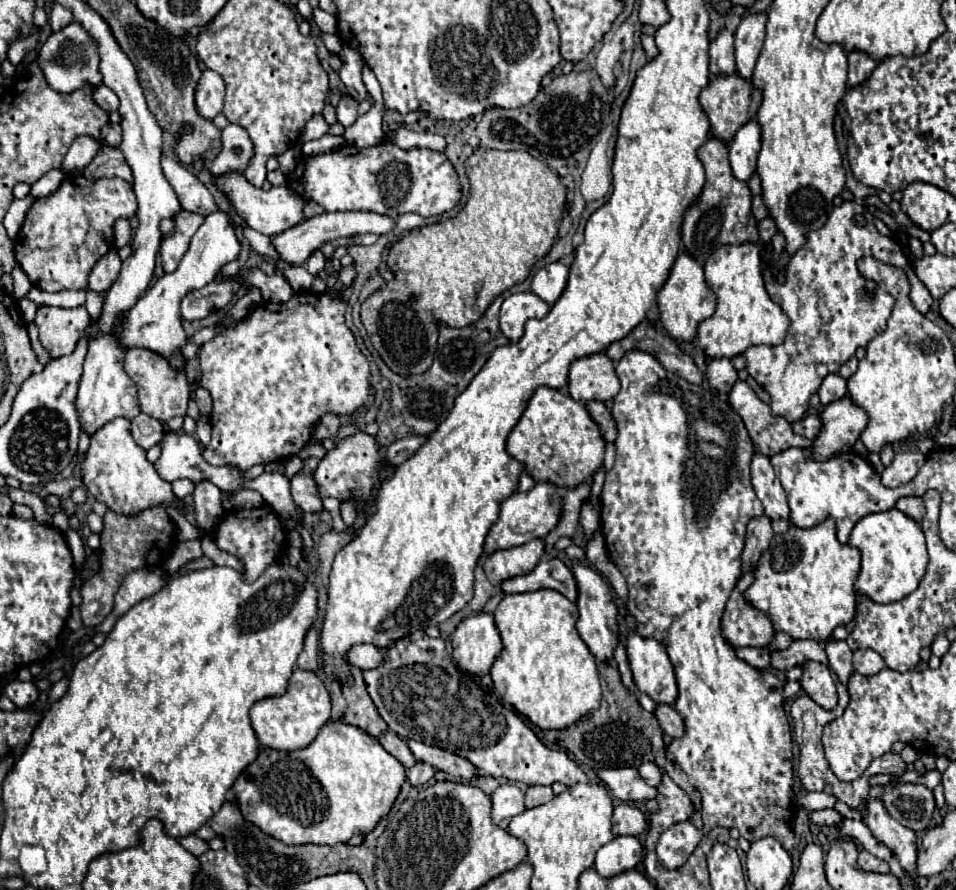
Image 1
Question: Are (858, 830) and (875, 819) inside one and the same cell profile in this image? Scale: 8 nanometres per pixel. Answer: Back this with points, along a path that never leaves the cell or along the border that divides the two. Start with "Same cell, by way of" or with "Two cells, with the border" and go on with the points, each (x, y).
Two cells, with the border (862, 819), (871, 830), (874, 838), (883, 842), (893, 852), (893, 855)

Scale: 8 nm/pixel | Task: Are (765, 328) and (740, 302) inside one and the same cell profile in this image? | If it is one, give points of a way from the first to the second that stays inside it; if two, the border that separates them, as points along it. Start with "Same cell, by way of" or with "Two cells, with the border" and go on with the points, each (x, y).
Same cell, by way of (752, 316)

